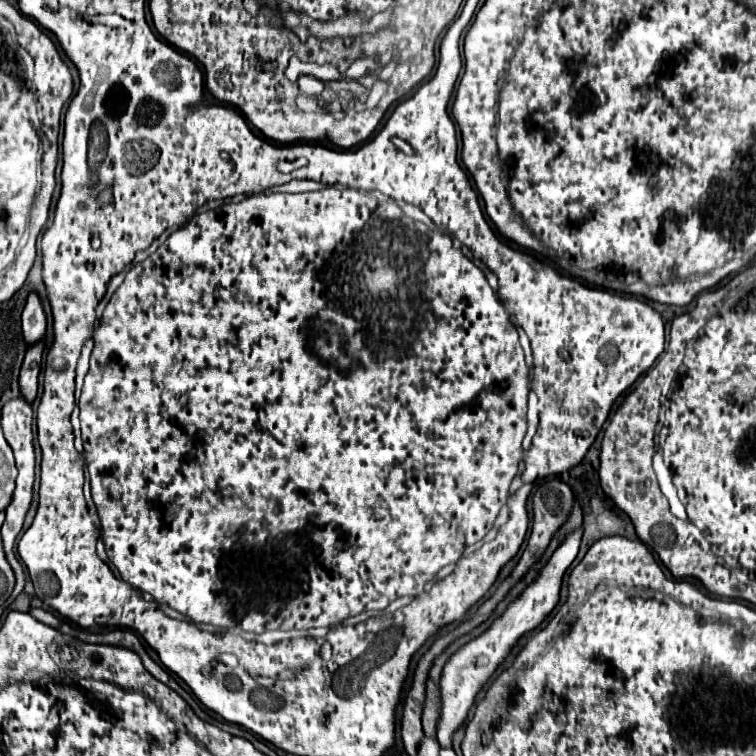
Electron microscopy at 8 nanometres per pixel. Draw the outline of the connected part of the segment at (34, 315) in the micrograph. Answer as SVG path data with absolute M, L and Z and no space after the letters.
M35 292L29 294L21 320L23 320L23 340L25 340L25 344L27 346L37 344L43 338L43 334L45 334L47 318L45 318L43 306L39 302L39 296Z

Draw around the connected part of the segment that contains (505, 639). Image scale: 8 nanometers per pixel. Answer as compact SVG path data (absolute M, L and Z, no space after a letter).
M579 528L573 534L569 534L565 538L565 542L555 550L551 560L545 564L539 578L513 604L509 604L509 608L503 612L503 616L499 620L495 620L495 624L491 624L491 628L487 632L483 632L479 638L471 640L459 652L455 652L449 658L449 662L445 664L443 676L441 676L441 718L439 718L439 728L437 728L437 740L439 740L441 748L451 748L453 734L467 720L469 708L473 706L477 692L493 676L493 672L501 666L501 662L509 656L511 648L519 642L519 638L523 634L535 630L557 606L559 590L563 584L563 574L579 552L581 532L583 530Z

